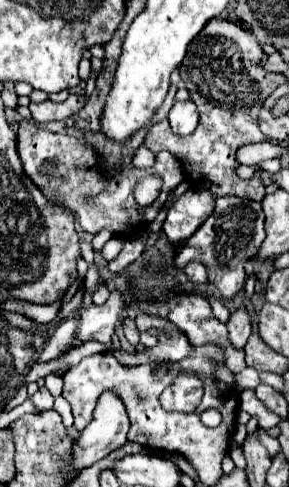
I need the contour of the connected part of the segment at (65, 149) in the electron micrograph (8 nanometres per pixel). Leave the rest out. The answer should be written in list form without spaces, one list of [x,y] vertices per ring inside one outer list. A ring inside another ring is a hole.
[[[20,122],[16,136],[18,136],[18,142],[16,142],[18,156],[22,162],[24,174],[28,174],[28,178],[34,180],[34,184],[40,188],[40,192],[48,200],[68,208],[78,218],[80,226],[92,234],[98,234],[102,228],[108,228],[114,234],[130,234],[134,230],[134,226],[152,222],[156,218],[156,214],[160,212],[160,208],[164,206],[168,192],[184,180],[182,164],[170,152],[160,152],[156,156],[154,168],[150,168],[150,170],[124,166],[120,170],[120,174],[116,174],[112,180],[104,180],[98,170],[92,146],[80,142],[78,138],[48,132],[44,128],[34,126],[32,122]],[[150,174],[162,178],[162,188],[156,198],[156,204],[140,208],[138,202],[134,200],[134,186],[138,180],[142,180]]]

